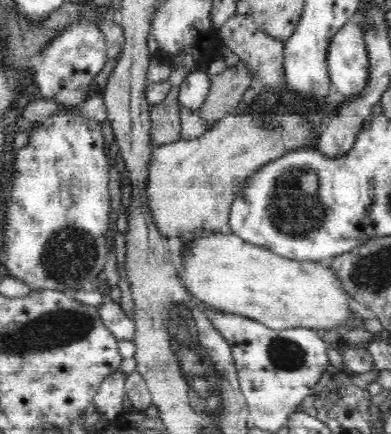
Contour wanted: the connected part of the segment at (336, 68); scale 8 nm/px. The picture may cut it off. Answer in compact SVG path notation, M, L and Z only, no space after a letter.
M354 20L346 22L344 28L330 43L329 70L330 81L334 84L339 96L357 99L366 90L366 83L370 82L370 56L365 46L365 34Z

